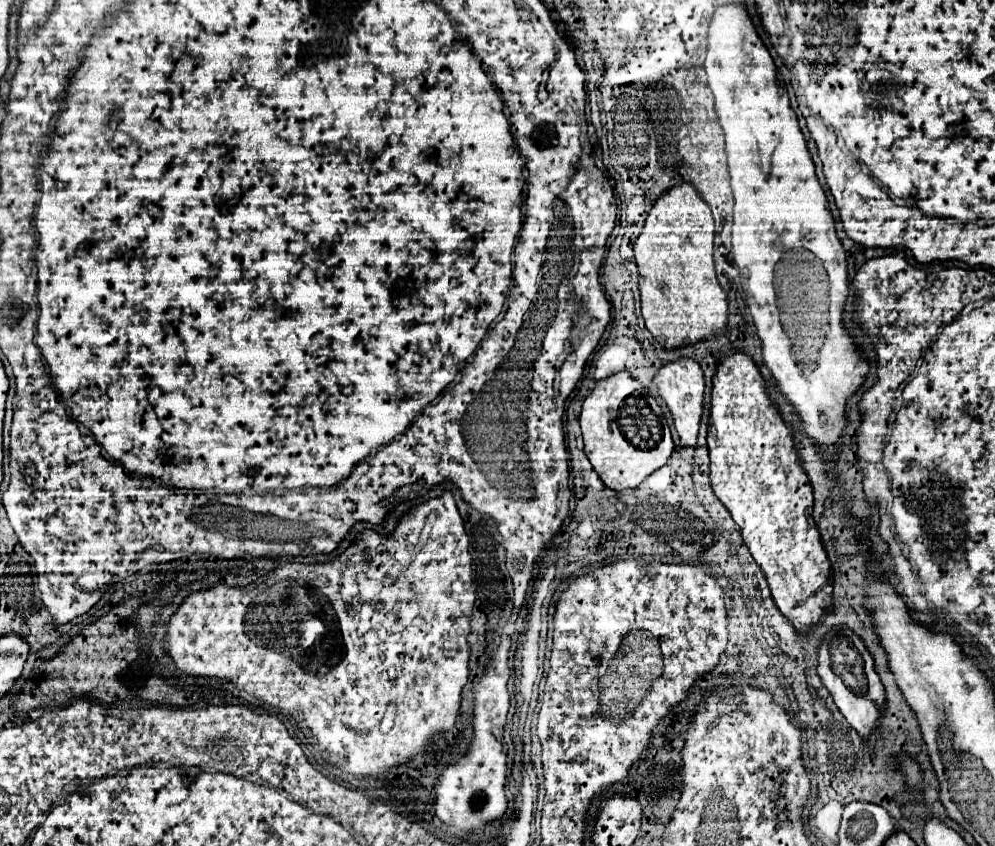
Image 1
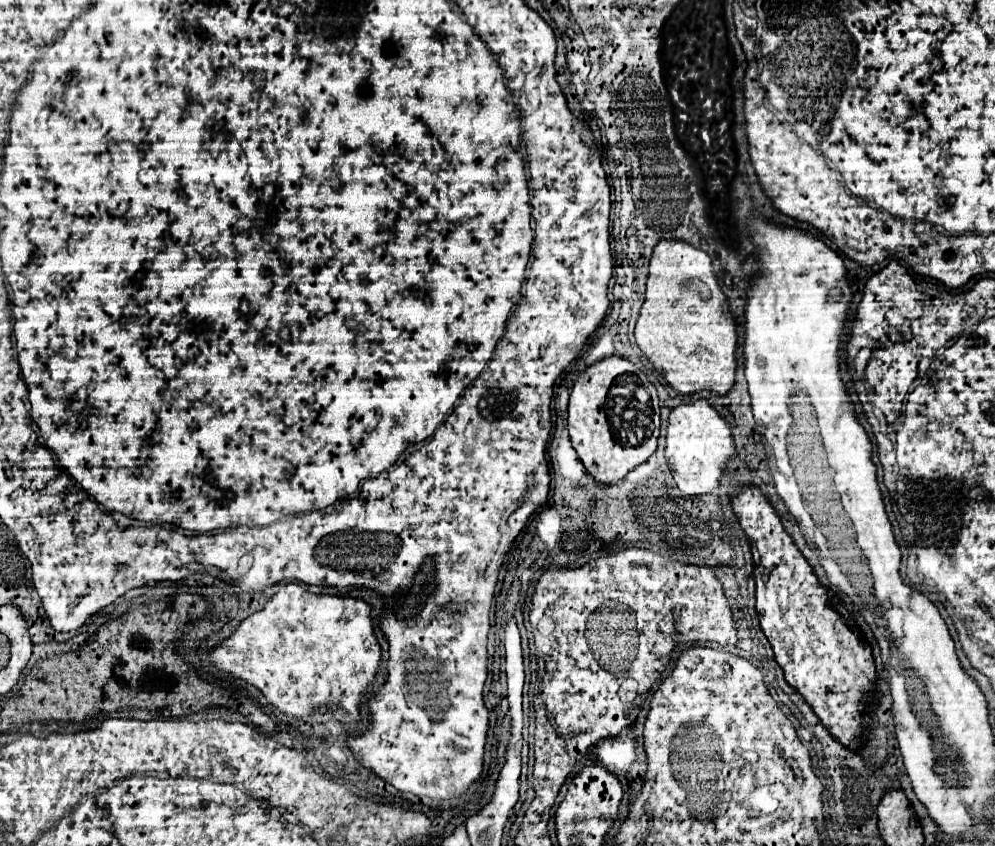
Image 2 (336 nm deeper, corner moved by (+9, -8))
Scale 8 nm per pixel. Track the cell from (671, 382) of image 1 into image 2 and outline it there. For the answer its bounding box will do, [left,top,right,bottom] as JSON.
[666,399,736,495]

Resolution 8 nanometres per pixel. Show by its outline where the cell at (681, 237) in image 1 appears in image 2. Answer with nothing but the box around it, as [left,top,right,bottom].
[634,239,736,395]

